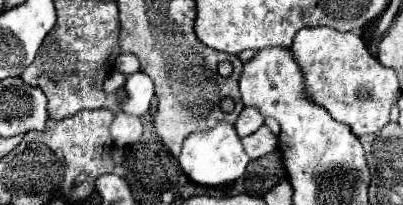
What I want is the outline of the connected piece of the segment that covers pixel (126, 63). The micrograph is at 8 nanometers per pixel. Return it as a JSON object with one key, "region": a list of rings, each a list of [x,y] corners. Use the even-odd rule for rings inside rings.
{"region":[[[119,55],[115,61],[115,69],[119,69],[125,75],[131,75],[139,71],[139,59],[135,59],[133,55]]]}

